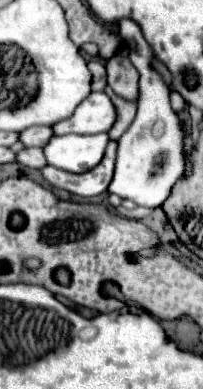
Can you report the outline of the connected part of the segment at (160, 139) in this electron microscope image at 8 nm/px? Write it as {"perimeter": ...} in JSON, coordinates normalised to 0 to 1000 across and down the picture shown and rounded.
{"perimeter":[[[601,46],[581,57],[591,87],[640,113],[640,154],[690,185],[690,242],[680,242],[680,293],[631,329],[631,339],[581,360],[581,406],[571,406],[571,442],[542,473],[542,494],[601,509],[660,514],[680,530],[778,535],[828,504],[847,478],[906,447],[916,391],[906,391],[906,334],[887,298],[837,278],[837,226],[798,206],[798,195],[749,175],[759,134],[739,113],[709,103],[690,67],[640,51]]]}

